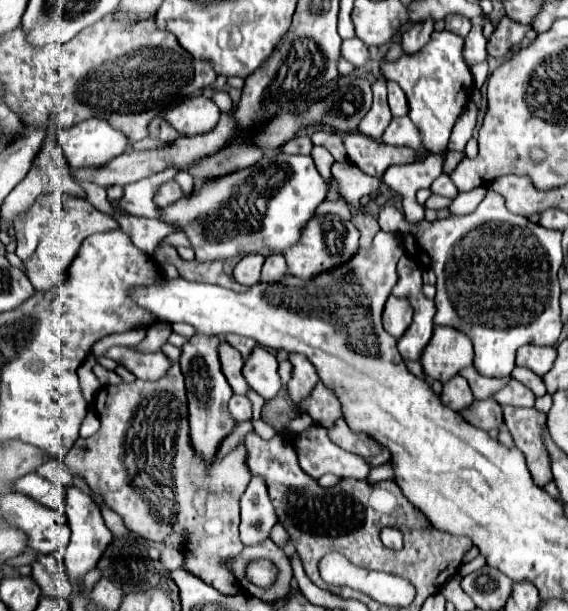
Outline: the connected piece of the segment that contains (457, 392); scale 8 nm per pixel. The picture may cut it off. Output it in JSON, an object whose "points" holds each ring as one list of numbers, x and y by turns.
{"points":[[455,375,451,381,447,381,443,385,441,401,443,401,443,405,451,407,453,411,459,411,459,409,465,409,467,405,471,405,471,401,475,401,475,397,469,389,469,383,461,375]]}

